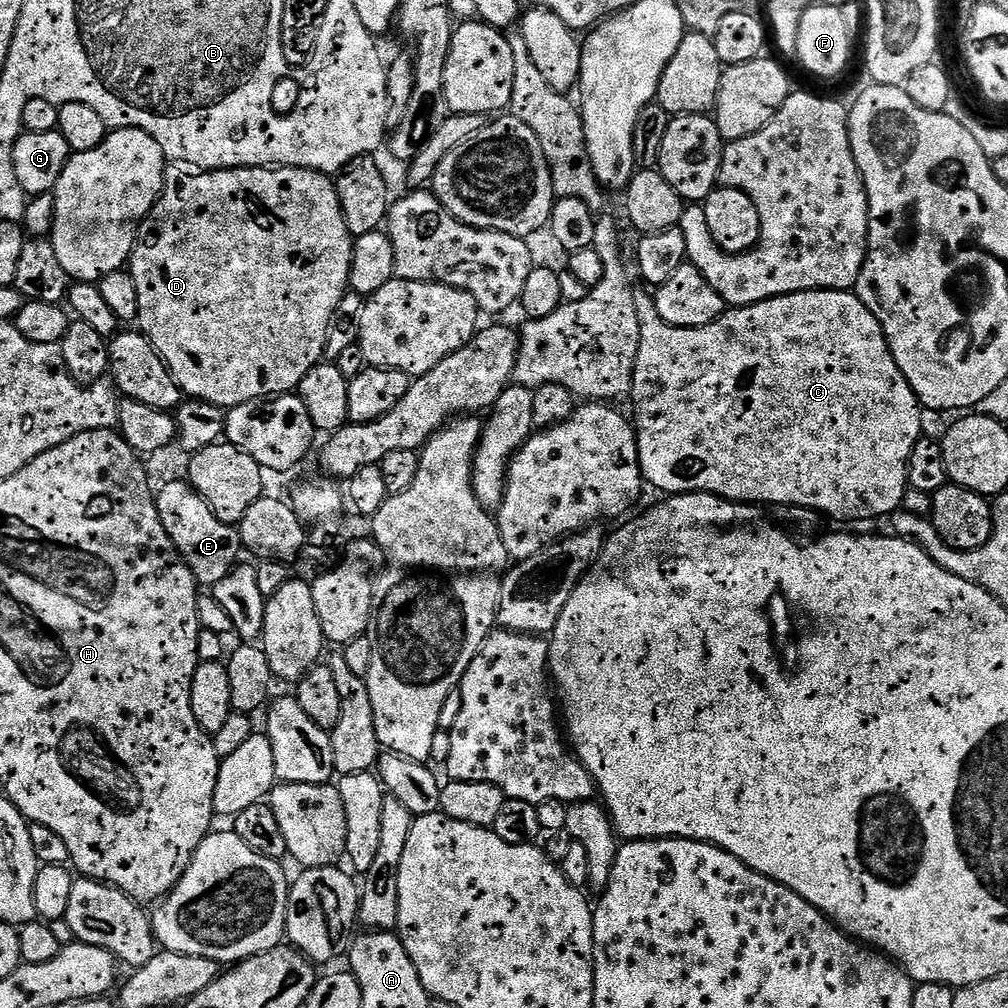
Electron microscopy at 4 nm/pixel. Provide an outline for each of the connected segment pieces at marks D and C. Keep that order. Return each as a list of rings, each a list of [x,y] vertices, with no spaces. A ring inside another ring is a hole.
[[[176,166],[165,171],[164,188],[148,217],[141,222],[132,248],[130,271],[134,286],[138,286],[139,331],[154,345],[185,397],[217,404],[227,410],[240,404],[295,393],[309,370],[324,360],[326,338],[338,310],[338,302],[342,302],[344,293],[349,291],[354,237],[346,226],[335,183],[325,173],[305,168],[222,168],[200,170],[192,174],[196,176],[187,176],[184,172],[187,171]]]
[[[821,290],[819,292],[795,292],[785,296],[775,296],[769,300],[763,300],[757,304],[751,304],[745,308],[729,307],[724,315],[719,316],[710,326],[701,328],[679,328],[670,326],[658,318],[658,306],[656,297],[651,291],[634,291],[634,306],[638,310],[638,326],[640,327],[640,341],[638,342],[638,358],[634,366],[634,378],[632,379],[632,394],[630,403],[636,411],[634,415],[634,427],[636,429],[636,441],[638,442],[638,458],[640,459],[640,472],[645,481],[652,484],[660,494],[679,494],[682,492],[708,492],[712,496],[720,496],[723,500],[735,500],[737,504],[750,504],[753,506],[765,506],[764,504],[776,504],[775,506],[791,506],[793,508],[811,508],[813,512],[823,514],[825,517],[837,516],[840,520],[872,520],[875,516],[891,517],[904,503],[904,494],[908,491],[908,463],[914,446],[922,439],[920,434],[920,410],[921,403],[916,399],[910,382],[902,374],[898,362],[894,362],[894,354],[888,349],[888,340],[884,336],[882,326],[874,314],[870,314],[868,307],[856,297],[855,291],[830,292]]]

